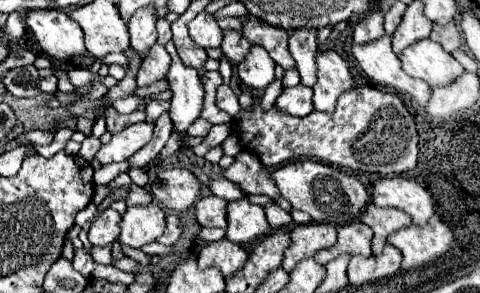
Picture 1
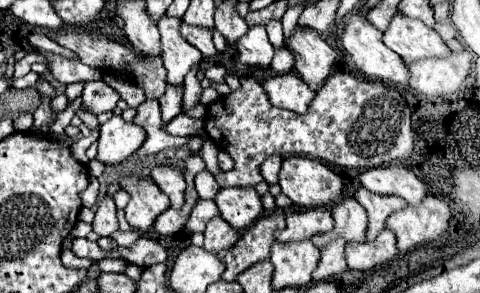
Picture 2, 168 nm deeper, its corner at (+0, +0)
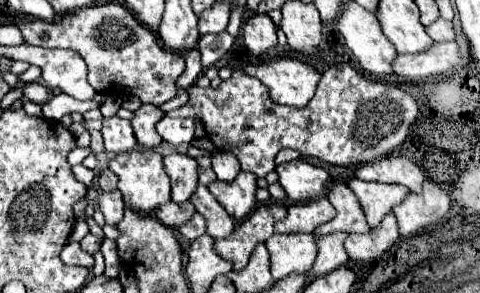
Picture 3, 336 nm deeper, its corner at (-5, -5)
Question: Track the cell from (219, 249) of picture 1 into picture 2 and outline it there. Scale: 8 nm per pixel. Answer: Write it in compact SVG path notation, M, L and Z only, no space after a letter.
M218 216L214 218L206 230L204 230L204 250L212 252L212 254L218 254L222 250L228 250L232 248L232 244L236 244L236 240L240 238L238 232L234 228L230 228L228 224L224 224L224 220Z

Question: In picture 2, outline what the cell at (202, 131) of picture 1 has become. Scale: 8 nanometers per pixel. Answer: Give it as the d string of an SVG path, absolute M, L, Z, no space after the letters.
M176 116L172 118L166 126L166 132L170 132L172 136L196 136L202 128L204 128L204 120L200 118L190 118L190 116Z

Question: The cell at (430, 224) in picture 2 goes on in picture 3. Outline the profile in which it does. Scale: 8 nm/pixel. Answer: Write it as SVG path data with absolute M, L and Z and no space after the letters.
M425 179L421 193L409 193L401 205L393 207L403 237L425 231L451 209L449 195L433 181Z

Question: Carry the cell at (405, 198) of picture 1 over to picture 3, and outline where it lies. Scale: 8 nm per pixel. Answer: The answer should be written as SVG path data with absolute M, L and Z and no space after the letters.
M389 155L389 157L381 157L379 161L365 163L357 169L355 175L363 181L401 183L413 193L421 191L421 183L425 179L423 171L411 159L401 155Z

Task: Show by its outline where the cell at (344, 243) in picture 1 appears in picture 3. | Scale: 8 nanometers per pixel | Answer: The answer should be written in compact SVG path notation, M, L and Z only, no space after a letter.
M331 183L327 191L327 199L335 207L337 215L333 217L333 221L319 225L315 229L317 235L327 235L335 231L345 231L345 233L367 233L369 231L363 209L357 197L353 195L353 191L345 183Z

